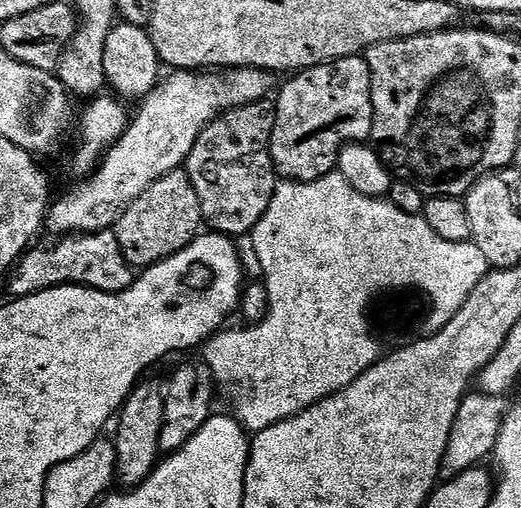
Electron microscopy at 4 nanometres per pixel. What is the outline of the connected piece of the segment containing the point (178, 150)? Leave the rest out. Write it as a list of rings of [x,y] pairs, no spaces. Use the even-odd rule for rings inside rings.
[[[235,68],[218,70],[215,72],[201,72],[198,70],[177,69],[165,75],[156,85],[156,89],[149,96],[145,96],[140,108],[131,117],[128,129],[121,134],[118,142],[104,154],[99,168],[91,176],[81,179],[80,185],[73,192],[68,192],[60,201],[49,207],[46,217],[47,231],[53,232],[53,237],[63,238],[81,232],[106,232],[117,222],[120,215],[126,211],[141,196],[166,174],[185,167],[190,150],[194,142],[198,142],[198,134],[211,120],[217,120],[224,112],[231,108],[241,108],[265,99],[272,88],[273,77],[257,68]]]

